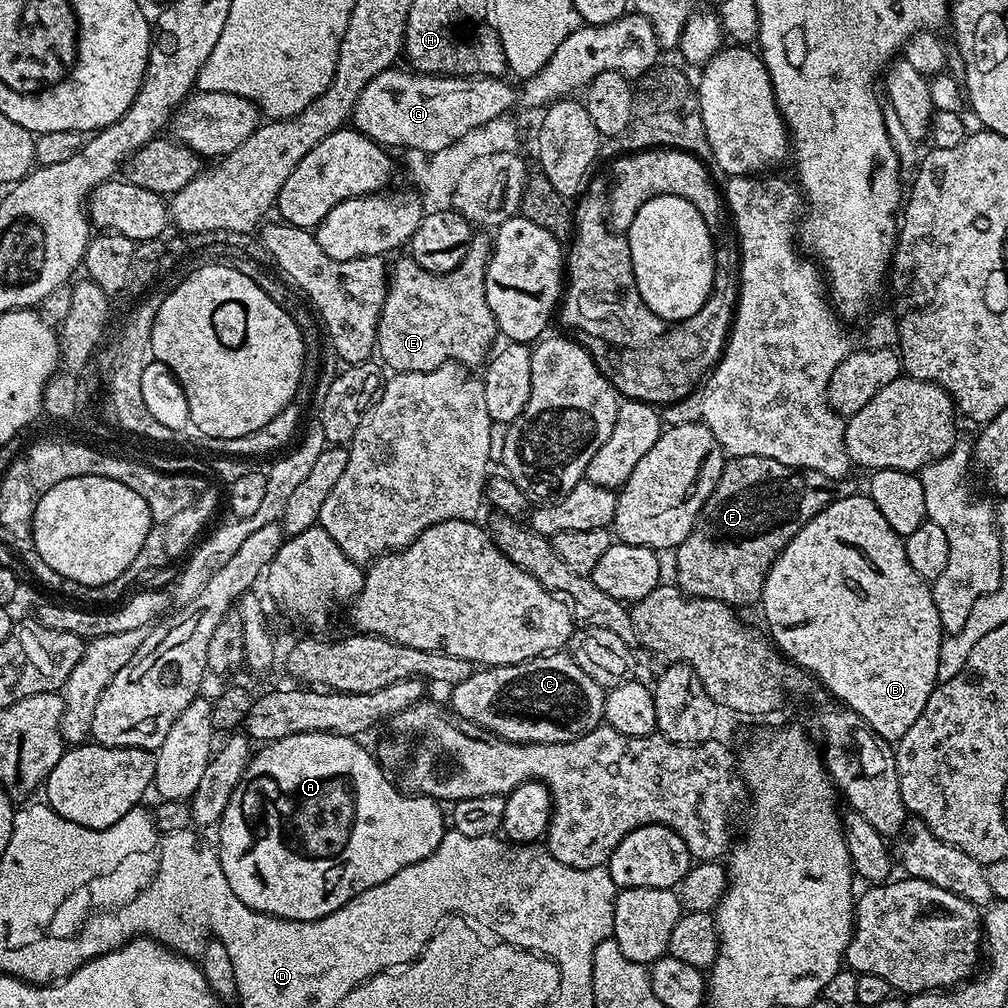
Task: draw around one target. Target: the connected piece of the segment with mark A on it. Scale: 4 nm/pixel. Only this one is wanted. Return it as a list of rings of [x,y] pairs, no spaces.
[[[303,732],[265,743],[261,747],[264,748],[261,752],[260,749],[253,751],[252,759],[248,761],[243,776],[239,777],[236,789],[230,794],[230,802],[226,802],[226,810],[218,825],[220,831],[218,855],[222,874],[226,874],[226,882],[230,882],[230,890],[234,890],[234,894],[242,898],[246,906],[287,920],[321,920],[326,918],[326,914],[334,914],[334,910],[346,906],[350,898],[370,890],[370,886],[378,886],[386,882],[386,878],[394,878],[398,870],[409,868],[414,862],[426,858],[440,845],[446,831],[445,809],[443,812],[440,809],[443,807],[428,796],[414,796],[399,787],[396,789],[384,777],[387,775],[385,769],[380,767],[379,760],[369,749],[367,752],[360,743],[359,739],[339,736],[333,732]]]

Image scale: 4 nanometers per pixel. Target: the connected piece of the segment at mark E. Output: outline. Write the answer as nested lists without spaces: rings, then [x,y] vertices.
[[[473,235],[466,258],[449,272],[433,274],[422,270],[408,254],[391,265],[390,287],[384,295],[375,346],[385,369],[392,368],[388,370],[393,373],[429,372],[453,362],[479,369],[489,359],[494,348],[492,339],[498,336],[496,319],[486,302],[484,277],[492,242],[491,235]]]

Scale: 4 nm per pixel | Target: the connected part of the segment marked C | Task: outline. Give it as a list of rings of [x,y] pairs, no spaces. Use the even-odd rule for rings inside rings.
[[[564,650],[546,652],[517,664],[481,667],[470,678],[451,685],[450,692],[450,707],[461,720],[515,744],[570,742],[601,727],[604,719],[605,689]],[[508,708],[520,716],[508,716]]]

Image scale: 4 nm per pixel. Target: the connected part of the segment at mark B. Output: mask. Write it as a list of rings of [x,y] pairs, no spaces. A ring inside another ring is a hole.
[[[857,494],[850,498],[834,500],[831,504],[824,507],[818,515],[810,518],[798,534],[794,534],[791,542],[780,551],[780,556],[772,564],[768,572],[768,577],[764,583],[764,620],[768,623],[766,627],[767,635],[773,645],[784,653],[787,659],[800,668],[805,668],[812,673],[821,684],[827,688],[831,697],[840,699],[839,703],[843,707],[856,712],[868,723],[872,731],[877,732],[883,740],[895,742],[918,722],[918,714],[922,714],[922,706],[926,706],[926,698],[936,689],[938,683],[938,662],[940,661],[940,642],[942,639],[942,629],[938,610],[934,606],[934,598],[929,581],[923,580],[918,574],[914,574],[914,566],[906,558],[904,541],[894,530],[890,530],[886,518],[882,518],[882,513],[878,511],[878,506],[866,494]]]

